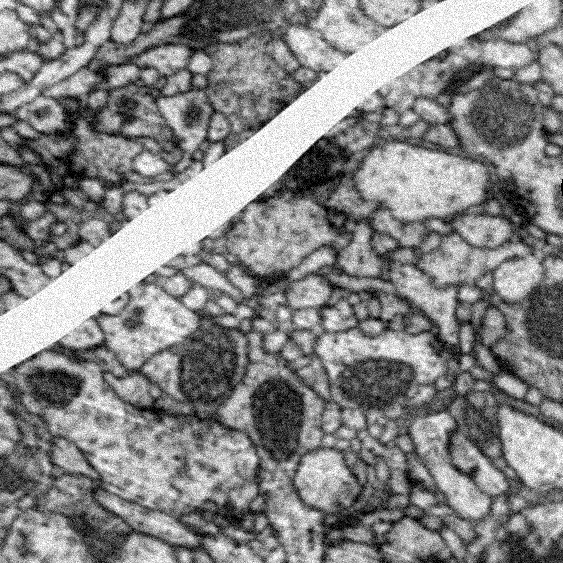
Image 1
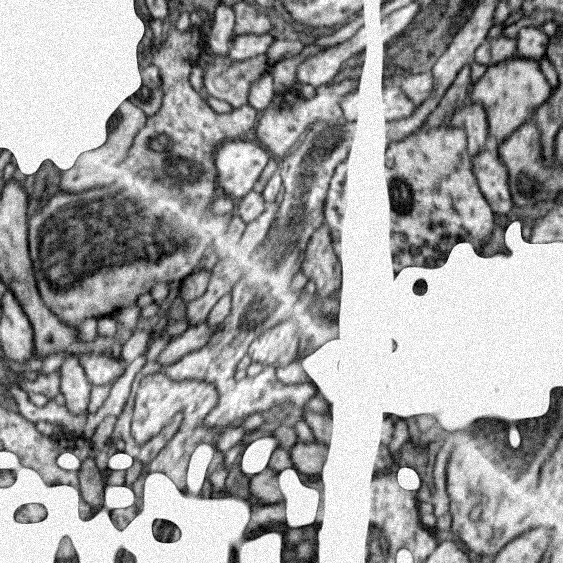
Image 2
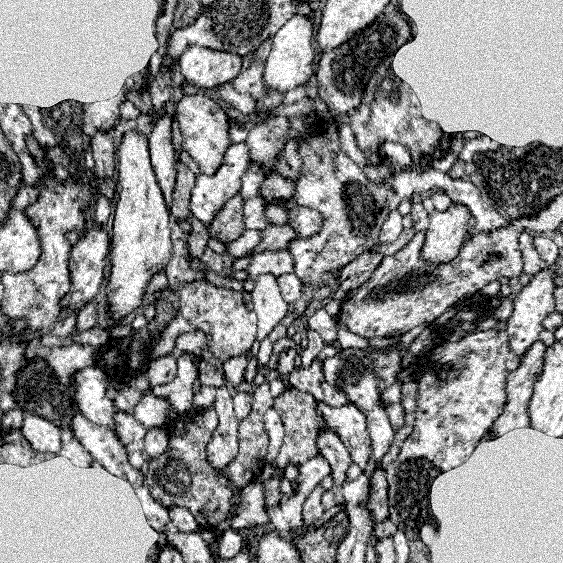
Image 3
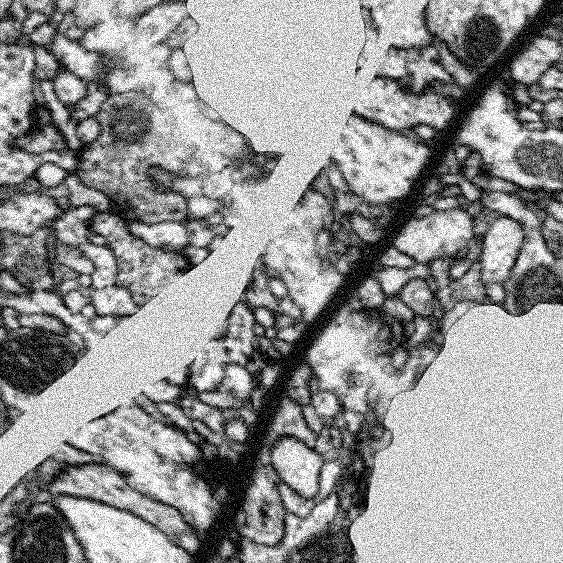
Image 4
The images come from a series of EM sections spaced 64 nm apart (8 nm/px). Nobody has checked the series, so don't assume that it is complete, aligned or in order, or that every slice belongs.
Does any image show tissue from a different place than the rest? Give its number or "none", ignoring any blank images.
2

